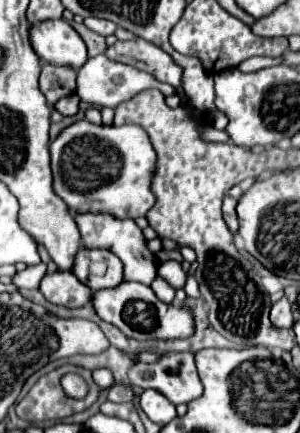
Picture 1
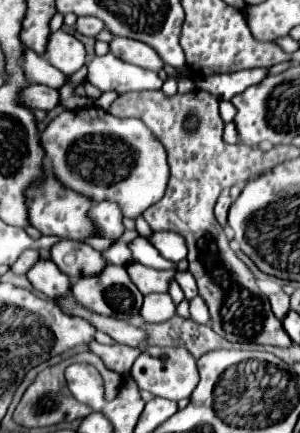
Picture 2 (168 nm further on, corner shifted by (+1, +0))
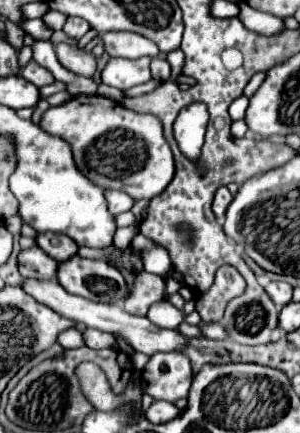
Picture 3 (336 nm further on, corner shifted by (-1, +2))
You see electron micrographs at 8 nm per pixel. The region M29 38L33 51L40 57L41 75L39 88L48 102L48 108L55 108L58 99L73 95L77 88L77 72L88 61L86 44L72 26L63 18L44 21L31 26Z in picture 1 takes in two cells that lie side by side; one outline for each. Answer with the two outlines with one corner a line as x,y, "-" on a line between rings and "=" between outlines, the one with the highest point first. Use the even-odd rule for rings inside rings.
63,18
31,26
29,38
42,64
71,67
78,72
88,61
86,44
=
42,64
39,88
48,102
48,108
55,108
58,99
73,95
77,88
77,72
71,67
55,67

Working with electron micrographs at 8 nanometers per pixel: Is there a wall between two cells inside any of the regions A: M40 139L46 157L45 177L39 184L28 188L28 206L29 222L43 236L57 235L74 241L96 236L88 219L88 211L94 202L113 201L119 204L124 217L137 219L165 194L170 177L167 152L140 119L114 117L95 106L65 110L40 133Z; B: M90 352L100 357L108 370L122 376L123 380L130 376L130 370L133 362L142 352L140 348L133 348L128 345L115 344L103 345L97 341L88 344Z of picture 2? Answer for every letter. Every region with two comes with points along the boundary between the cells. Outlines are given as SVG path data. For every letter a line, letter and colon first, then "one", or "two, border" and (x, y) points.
A: two, border (47, 163), (51, 174), (61, 185), (88, 197), (93, 202)
B: one

